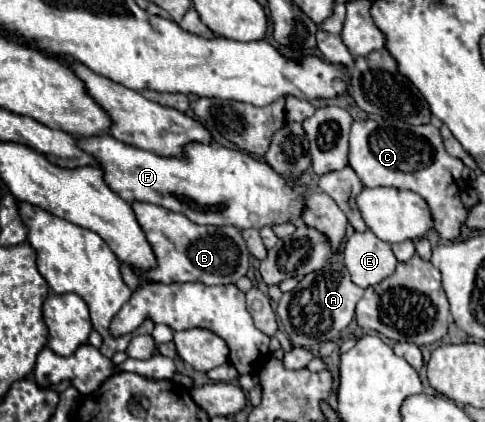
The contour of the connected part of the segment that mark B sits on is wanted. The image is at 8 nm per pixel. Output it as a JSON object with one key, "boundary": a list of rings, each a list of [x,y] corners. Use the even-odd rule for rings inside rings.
{"boundary":[[[134,202],[134,214],[140,224],[140,228],[146,234],[148,244],[152,246],[152,252],[156,256],[156,268],[150,270],[138,270],[138,278],[146,278],[148,282],[162,282],[162,284],[172,284],[172,282],[202,282],[202,284],[234,284],[240,280],[248,266],[250,266],[250,254],[246,250],[244,238],[238,228],[234,226],[198,226],[190,222],[184,214],[170,212],[162,206],[156,204],[146,204],[146,202]]]}

